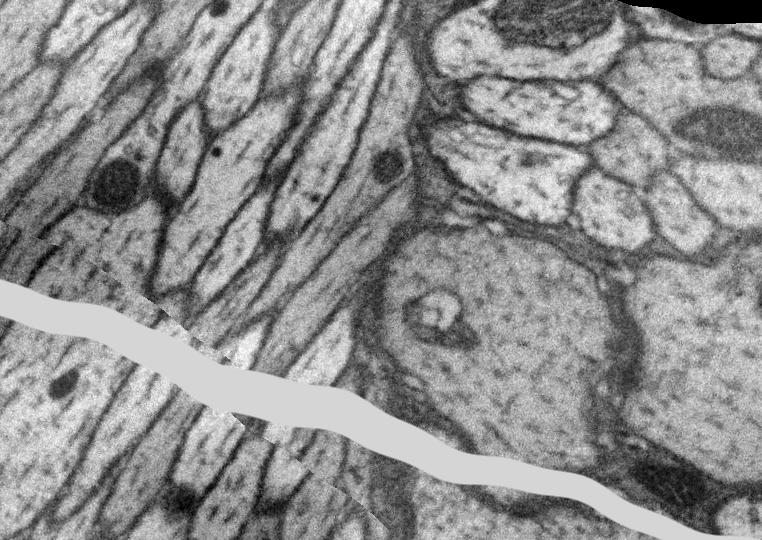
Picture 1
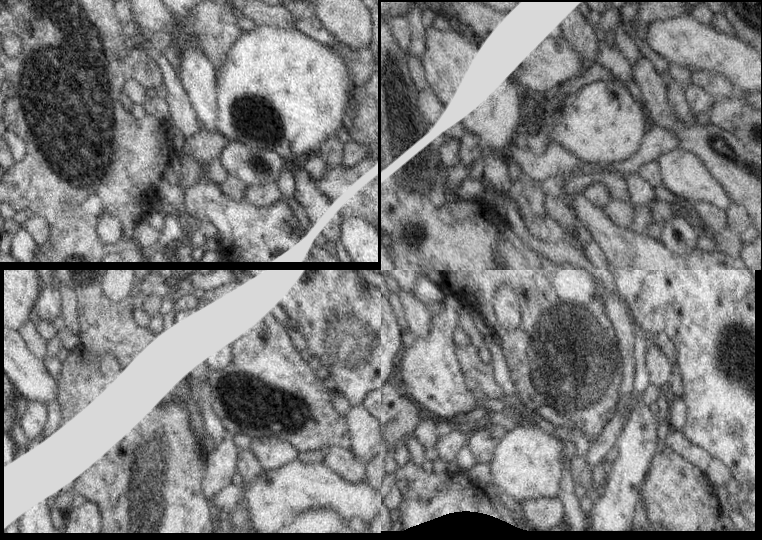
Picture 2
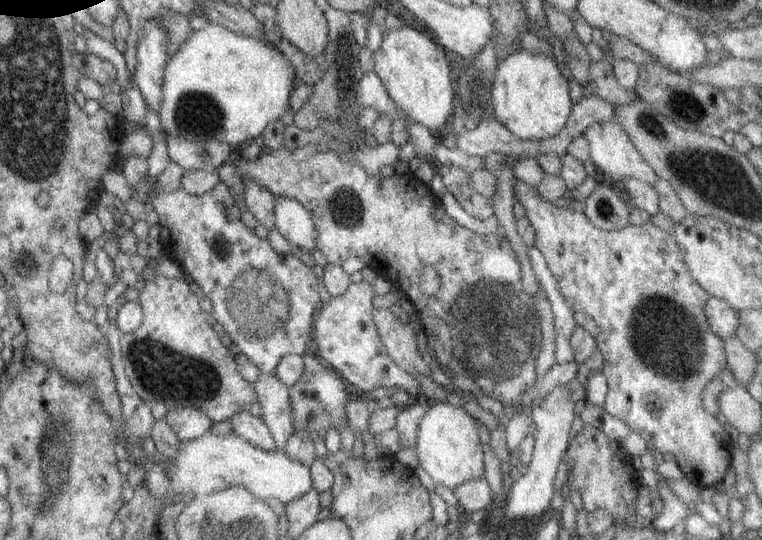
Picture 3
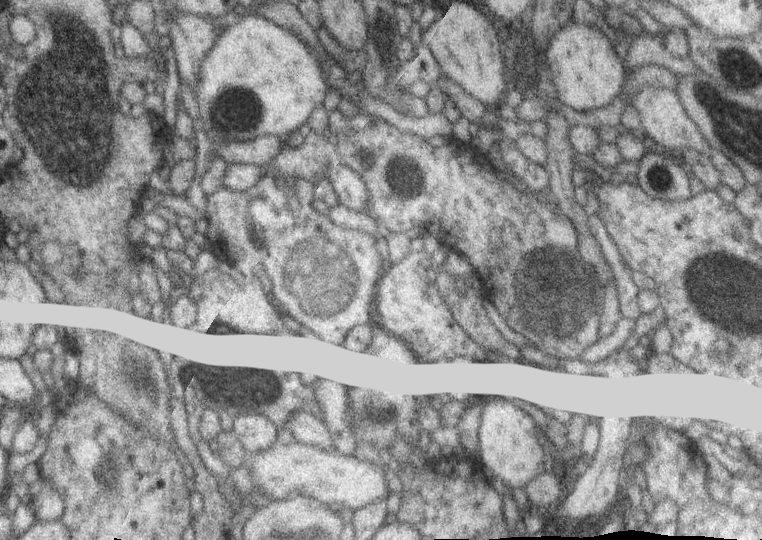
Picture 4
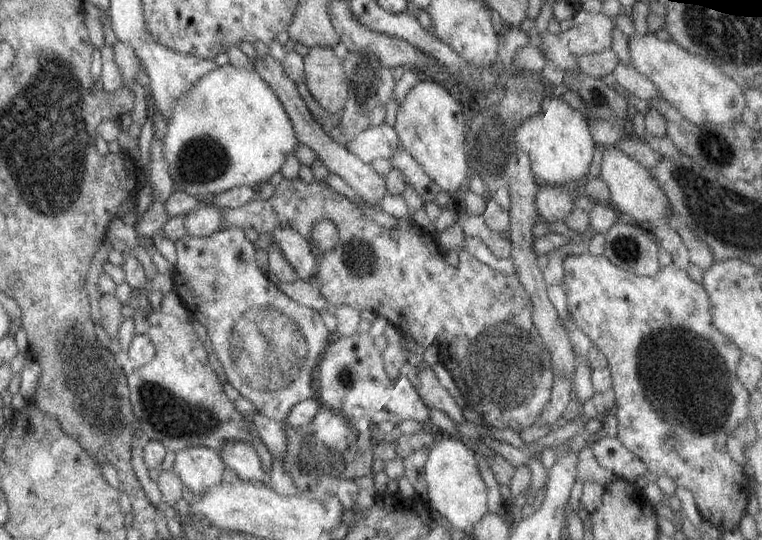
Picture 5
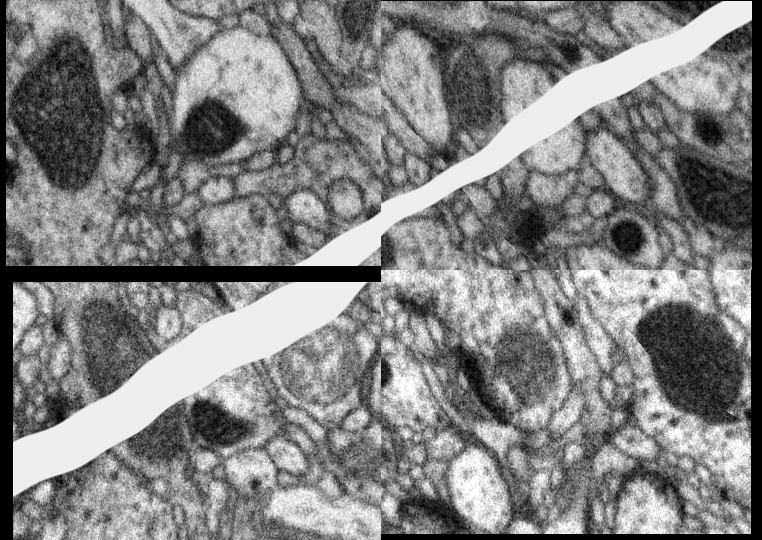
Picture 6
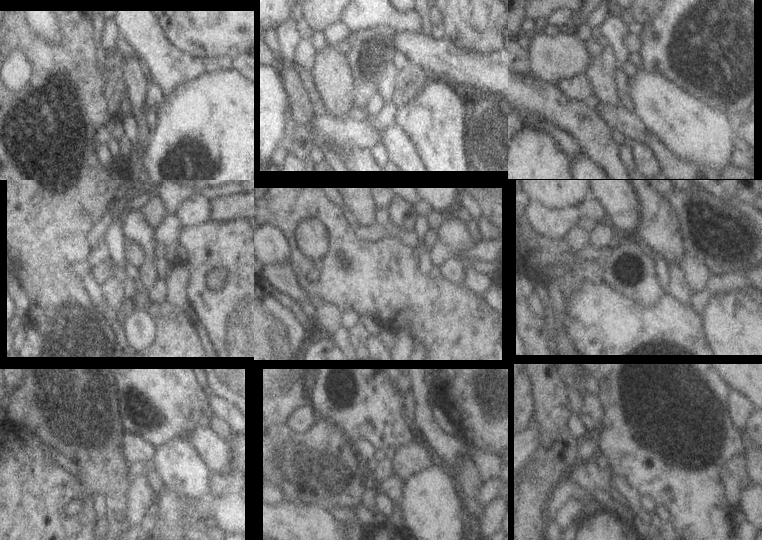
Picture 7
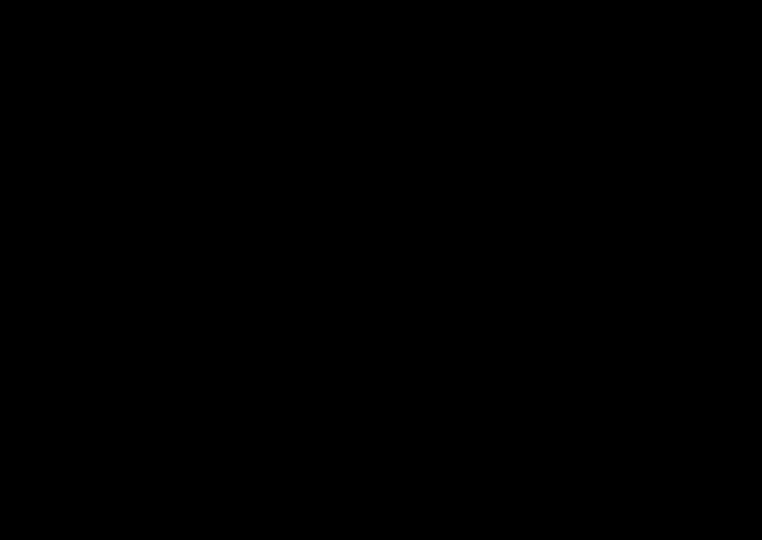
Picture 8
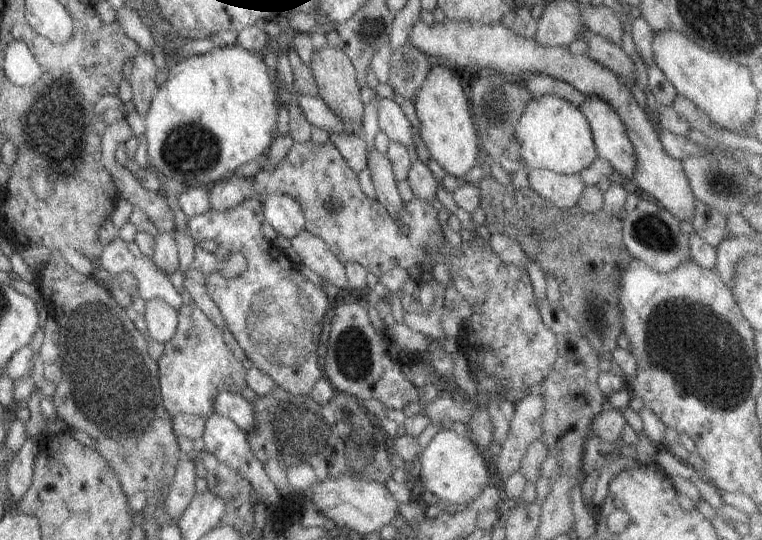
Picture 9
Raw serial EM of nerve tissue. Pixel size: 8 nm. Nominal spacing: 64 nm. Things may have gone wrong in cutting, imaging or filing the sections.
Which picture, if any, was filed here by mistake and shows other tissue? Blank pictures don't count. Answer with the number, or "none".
1

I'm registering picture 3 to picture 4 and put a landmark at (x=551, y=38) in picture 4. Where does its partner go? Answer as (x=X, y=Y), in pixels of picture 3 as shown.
(x=498, y=68)

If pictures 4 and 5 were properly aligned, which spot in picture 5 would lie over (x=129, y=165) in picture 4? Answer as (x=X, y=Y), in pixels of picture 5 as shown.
(x=101, y=201)

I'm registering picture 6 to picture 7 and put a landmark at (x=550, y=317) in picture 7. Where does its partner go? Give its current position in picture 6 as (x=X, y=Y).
(x=573, y=296)

